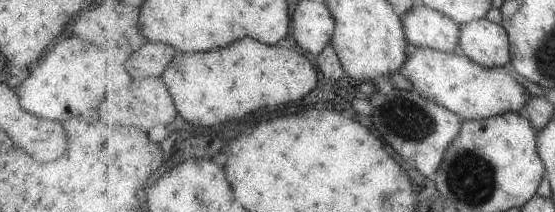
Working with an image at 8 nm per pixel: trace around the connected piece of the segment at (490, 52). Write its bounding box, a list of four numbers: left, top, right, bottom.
[459,19,512,68]

